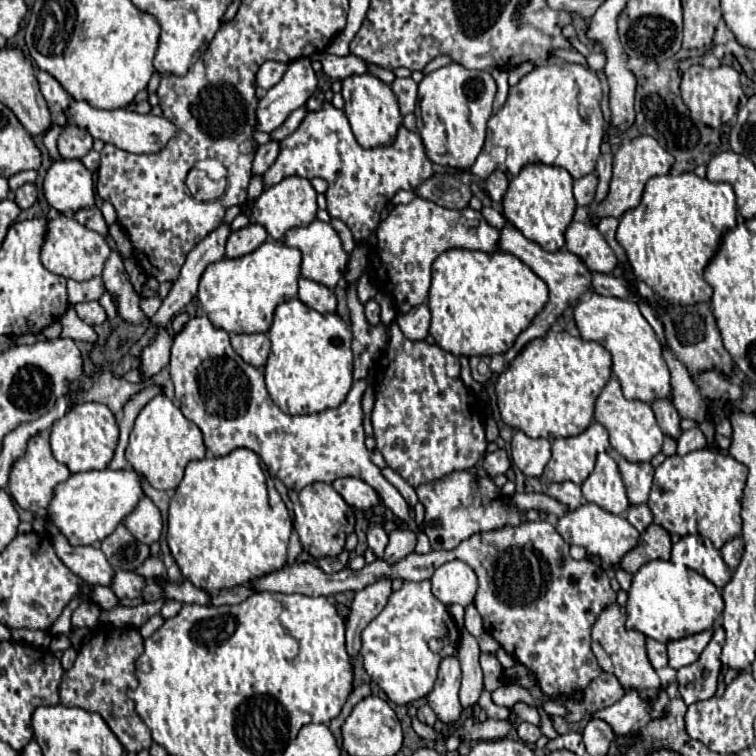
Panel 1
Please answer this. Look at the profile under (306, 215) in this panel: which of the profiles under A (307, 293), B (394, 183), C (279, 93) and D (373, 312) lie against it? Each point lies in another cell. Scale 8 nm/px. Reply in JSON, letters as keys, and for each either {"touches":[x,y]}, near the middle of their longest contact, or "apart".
{"A":"apart","B":{"touches":[288,176]},"C":"apart","D":"apart"}

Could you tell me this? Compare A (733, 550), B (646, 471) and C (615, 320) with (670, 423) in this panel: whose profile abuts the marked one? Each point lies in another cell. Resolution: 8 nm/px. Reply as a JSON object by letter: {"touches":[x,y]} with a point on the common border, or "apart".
{"A":"apart","B":"apart","C":{"touches":[659,397]}}

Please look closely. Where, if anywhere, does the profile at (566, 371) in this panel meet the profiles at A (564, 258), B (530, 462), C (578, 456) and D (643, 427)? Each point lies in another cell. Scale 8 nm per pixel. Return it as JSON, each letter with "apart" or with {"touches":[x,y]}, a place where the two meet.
{"A":{"touches":[526,344]},"B":{"touches":[531,436]},"C":{"touches":[573,435]},"D":{"touches":[597,397]}}

